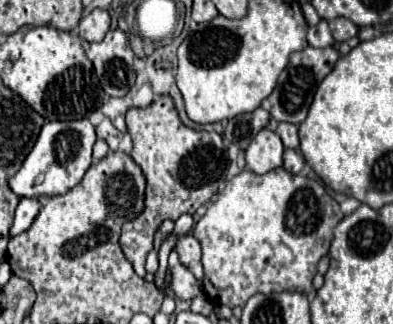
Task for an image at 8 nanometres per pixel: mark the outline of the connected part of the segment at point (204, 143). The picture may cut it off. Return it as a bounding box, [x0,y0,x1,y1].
[120,96,228,278]

